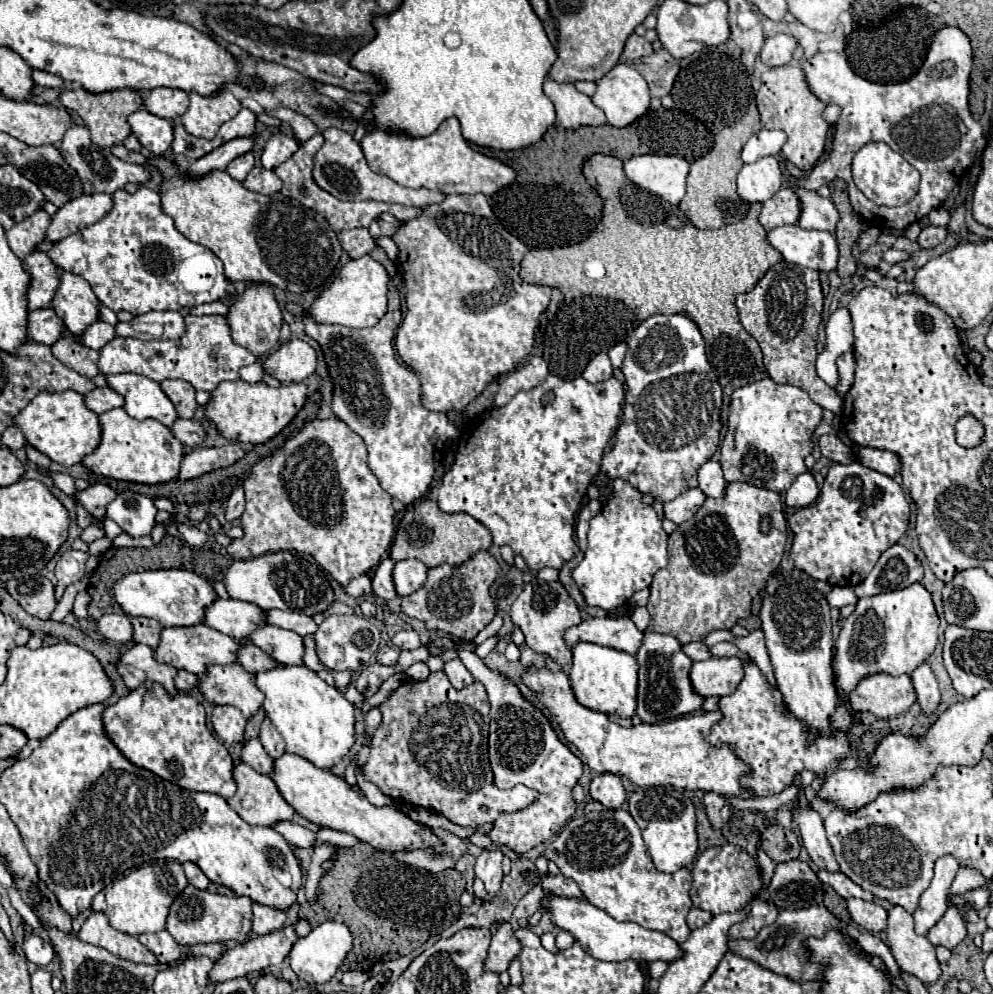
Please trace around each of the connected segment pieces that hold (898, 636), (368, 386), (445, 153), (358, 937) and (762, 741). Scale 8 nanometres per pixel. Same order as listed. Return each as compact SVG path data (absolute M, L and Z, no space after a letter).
M915 582L903 590L891 590L875 596L861 598L849 618L845 618L845 624L839 632L839 638L835 642L837 656L833 660L833 670L837 674L835 684L845 690L845 696L849 698L849 692L863 680L863 676L875 674L875 672L887 672L891 676L899 674L911 674L917 666L921 666L931 652L937 646L937 636L939 636L939 616L933 606L931 594L925 590L923 584Z
M287 302L285 308L293 316L301 316L305 324L305 334L315 338L321 344L325 354L325 362L333 376L335 396L333 396L333 412L343 420L351 430L355 430L367 444L369 450L369 466L373 474L379 478L379 484L385 492L397 498L403 504L413 504L425 496L429 484L435 474L435 466L440 462L443 441L457 438L457 428L447 422L443 412L427 412L419 400L419 378L413 370L397 360L395 352L395 332L401 322L401 312L387 312L375 326L371 328L347 328L341 324L321 324L311 318L309 312L299 308L295 302Z
M453 116L443 120L443 124L433 134L423 138L411 138L407 134L383 132L375 128L363 136L361 148L373 172L385 174L405 188L425 186L431 190L439 190L443 194L483 192L485 196L489 196L501 190L503 186L509 186L517 178L517 172L509 164L473 150L461 134L459 120Z
M359 842L339 850L335 868L331 868L319 882L319 900L315 904L305 902L299 916L307 918L313 926L325 920L347 924L353 934L353 948L341 970L368 972L369 966L379 962L385 954L395 952L405 956L425 944L429 936L449 928L461 914L459 896L463 892L465 878L455 868L429 874Z
M719 642L711 646L711 656L743 656L747 660L745 678L741 680L739 688L733 692L733 696L723 696L719 702L719 710L723 712L723 720L715 724L711 732L711 744L729 744L733 746L735 754L745 760L753 772L749 776L743 776L743 786L751 788L759 798L779 794L787 786L793 784L793 776L803 770L813 770L819 776L831 772L839 760L847 756L849 740L847 730L851 730L851 718L849 712L839 704L835 716L831 716L835 734L831 738L817 736L815 742L809 742L811 736L805 732L803 724L791 716L791 712L783 706L783 696L777 688L769 686L761 670L755 666L755 662L749 660L747 654L743 654L735 644L731 642Z

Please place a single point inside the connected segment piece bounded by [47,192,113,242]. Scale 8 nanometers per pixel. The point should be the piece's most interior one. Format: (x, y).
(90, 208)

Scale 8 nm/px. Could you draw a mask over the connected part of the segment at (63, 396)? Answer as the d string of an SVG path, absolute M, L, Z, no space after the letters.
M67 390L67 392L41 392L29 406L19 412L15 418L15 426L23 430L27 444L47 454L53 462L61 466L73 466L81 462L87 454L91 454L101 444L101 426L99 416L85 406L85 396Z

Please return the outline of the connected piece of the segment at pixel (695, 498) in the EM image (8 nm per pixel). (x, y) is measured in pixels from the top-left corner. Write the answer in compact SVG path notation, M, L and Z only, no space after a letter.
M689 488L687 492L679 494L675 500L663 504L665 510L665 518L675 522L675 524L683 524L687 522L705 502L705 494L699 488Z

